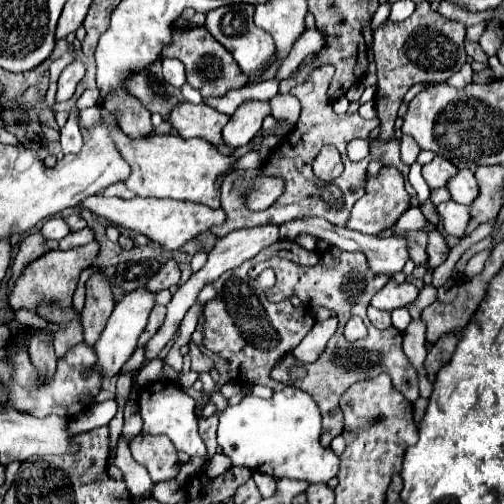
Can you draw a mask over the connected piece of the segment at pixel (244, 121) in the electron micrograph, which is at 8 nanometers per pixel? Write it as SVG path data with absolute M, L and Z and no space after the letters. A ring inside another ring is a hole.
M249 99L245 101L229 119L229 123L223 129L225 145L229 147L243 147L247 145L259 131L263 119L271 115L269 101L257 101Z

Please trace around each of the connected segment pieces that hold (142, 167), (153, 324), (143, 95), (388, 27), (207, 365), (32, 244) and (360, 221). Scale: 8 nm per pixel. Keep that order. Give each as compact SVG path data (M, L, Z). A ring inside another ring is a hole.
M113 131L117 149L131 163L131 177L125 185L135 191L137 197L173 197L205 203L211 209L219 209L219 189L215 187L217 177L225 175L237 165L237 159L223 155L205 139L183 139L179 135L151 135L151 139L133 141L121 131Z
M155 305L153 311L151 311L151 315L149 315L149 323L147 323L145 331L141 333L141 337L137 341L137 347L143 347L155 335L155 331L161 327L163 319L165 319L165 307L163 305Z
M161 61L155 63L149 71L141 71L129 79L125 85L131 95L135 95L151 113L161 113L163 121L169 121L169 113L181 105L185 99L181 89L175 89L161 75Z
M427 1L417 3L415 13L409 19L401 23L379 25L379 29L373 33L373 59L377 63L379 77L375 93L375 109L381 121L379 139L389 139L389 135L395 135L393 125L397 119L397 111L403 95L409 91L411 85L425 81L443 83L465 65L467 53L463 39L465 25L441 19L441 15L437 15L437 11L433 11Z
M189 343L189 347L191 347L191 367L195 369L195 371L199 371L199 373L203 373L203 371L211 371L213 367L215 367L215 363L213 363L213 359L211 357L207 357L195 343Z
M37 231L37 233L33 233L33 235L29 235L23 243L21 243L21 247L19 247L19 253L17 253L17 257L15 257L15 261L13 261L13 267L11 267L11 271L13 271L13 275L11 275L11 279L9 279L9 287L7 287L7 293L11 291L11 287L13 287L13 283L15 283L15 279L17 279L17 275L33 261L33 259L37 259L37 257L41 257L43 255L43 251L51 251L51 249L57 249L59 247L59 243L57 241L49 241L49 239L45 239L43 235L41 235L41 231Z
M381 167L377 175L369 175L365 181L365 195L355 203L351 219L347 223L347 229L359 231L359 233L381 233L385 229L391 229L399 217L411 207L409 195L405 191L405 179L397 167Z

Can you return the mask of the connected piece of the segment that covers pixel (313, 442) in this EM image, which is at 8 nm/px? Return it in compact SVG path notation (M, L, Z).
M285 387L283 391L275 391L271 399L261 399L255 395L245 395L241 403L229 405L219 413L219 429L217 443L223 453L237 467L247 467L251 471L267 473L275 479L301 479L307 483L327 483L339 473L339 455L333 453L331 447L321 445L321 411L313 397L297 387Z

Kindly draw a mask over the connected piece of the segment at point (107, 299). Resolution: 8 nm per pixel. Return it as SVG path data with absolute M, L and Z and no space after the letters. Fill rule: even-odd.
M95 273L87 281L87 299L85 299L85 309L81 313L81 325L83 325L83 337L89 347L93 347L113 313L113 295L111 287L107 285L105 275Z

